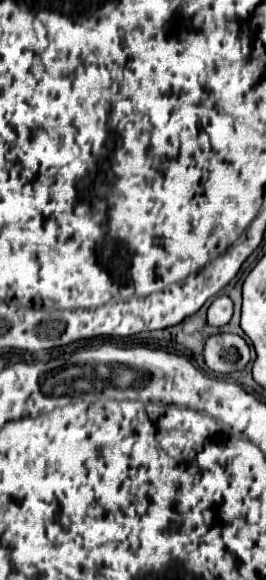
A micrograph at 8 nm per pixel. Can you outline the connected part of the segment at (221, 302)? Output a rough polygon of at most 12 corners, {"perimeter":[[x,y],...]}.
{"perimeter":[[218,296],[208,308],[208,324],[220,328],[232,318],[232,300]]}

